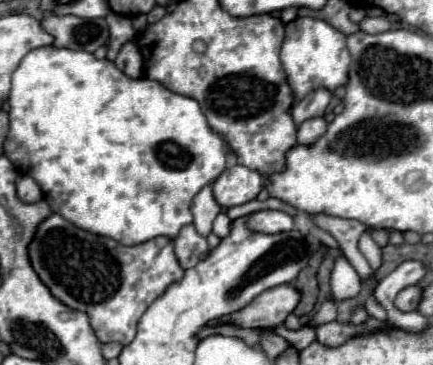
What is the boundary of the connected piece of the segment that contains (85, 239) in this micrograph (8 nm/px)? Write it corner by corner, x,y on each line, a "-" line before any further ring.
51,214
41,222
29,246
29,256
35,272
49,286
55,298
65,302
69,308
87,312
101,342
119,342
123,346
133,342
137,322
151,302
155,302
169,284
181,280
185,274
181,264
177,268
173,242
165,236
127,248
111,238
85,232
63,220
59,214

